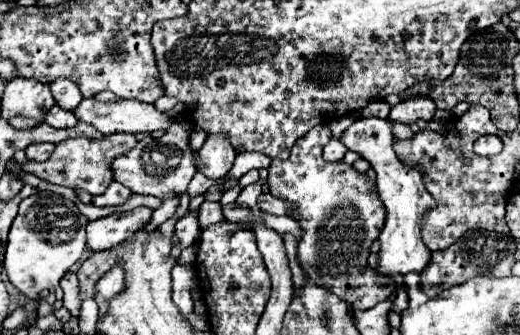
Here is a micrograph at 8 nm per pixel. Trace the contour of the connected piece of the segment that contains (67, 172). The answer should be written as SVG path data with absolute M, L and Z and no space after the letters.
M111 133L111 135L101 135L97 139L89 139L89 137L81 135L81 137L71 137L71 139L65 139L65 141L57 143L53 155L47 161L41 161L41 163L29 161L21 167L25 171L53 183L53 185L83 189L83 191L89 191L95 197L95 195L105 193L105 189L113 181L111 161L117 155L129 153L135 145L137 145L137 137L133 133Z

